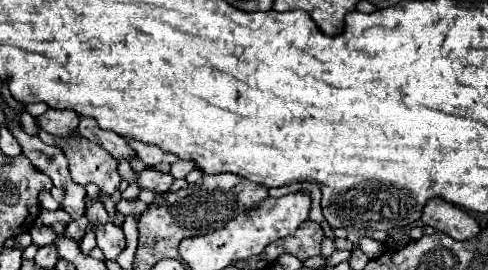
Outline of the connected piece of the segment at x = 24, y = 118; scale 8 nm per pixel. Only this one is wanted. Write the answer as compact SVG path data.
M22 111L18 121L20 121L20 127L24 127L24 131L30 131L32 135L38 135L38 125L36 125L36 119L34 119L28 111Z

